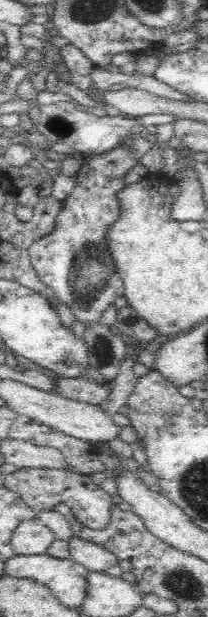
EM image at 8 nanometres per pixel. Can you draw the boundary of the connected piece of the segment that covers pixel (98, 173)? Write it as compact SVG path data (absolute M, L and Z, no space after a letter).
M126 143L104 154L83 157L82 161L77 173L79 185L60 209L53 233L37 240L28 254L37 275L73 310L76 319L85 323L100 319L103 311L124 292L105 235L109 225L119 217L117 193L126 187L123 177L135 162Z

